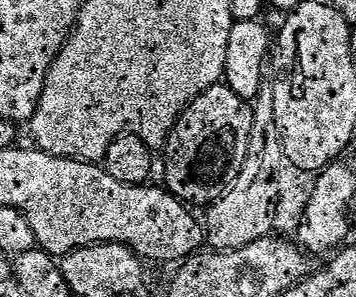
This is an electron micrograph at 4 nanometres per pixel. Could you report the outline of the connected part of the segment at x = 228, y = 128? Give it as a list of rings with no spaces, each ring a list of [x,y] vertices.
[[[215,84],[209,86],[203,94],[187,104],[181,111],[178,121],[166,137],[164,155],[166,154],[165,189],[174,197],[187,204],[211,201],[214,186],[227,177],[236,148],[237,136],[241,132],[242,98],[236,96],[229,86]]]

